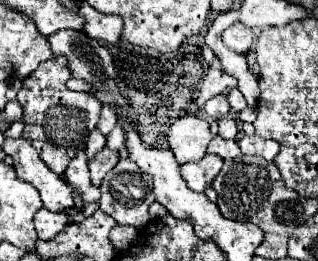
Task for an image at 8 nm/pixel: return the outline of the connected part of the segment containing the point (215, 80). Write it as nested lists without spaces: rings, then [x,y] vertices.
[[[215,58],[209,66],[209,72],[207,72],[205,80],[203,80],[203,88],[199,92],[197,104],[199,104],[199,108],[203,108],[209,98],[213,98],[217,94],[227,94],[234,88],[237,88],[237,80],[233,76],[225,74],[223,68],[221,68],[219,58]]]

